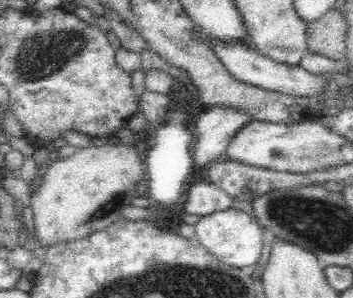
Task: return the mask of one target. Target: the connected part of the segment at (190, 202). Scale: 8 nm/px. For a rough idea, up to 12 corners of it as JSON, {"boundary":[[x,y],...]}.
{"boundary":[[207,179],[191,184],[185,213],[199,217],[234,201]]}

